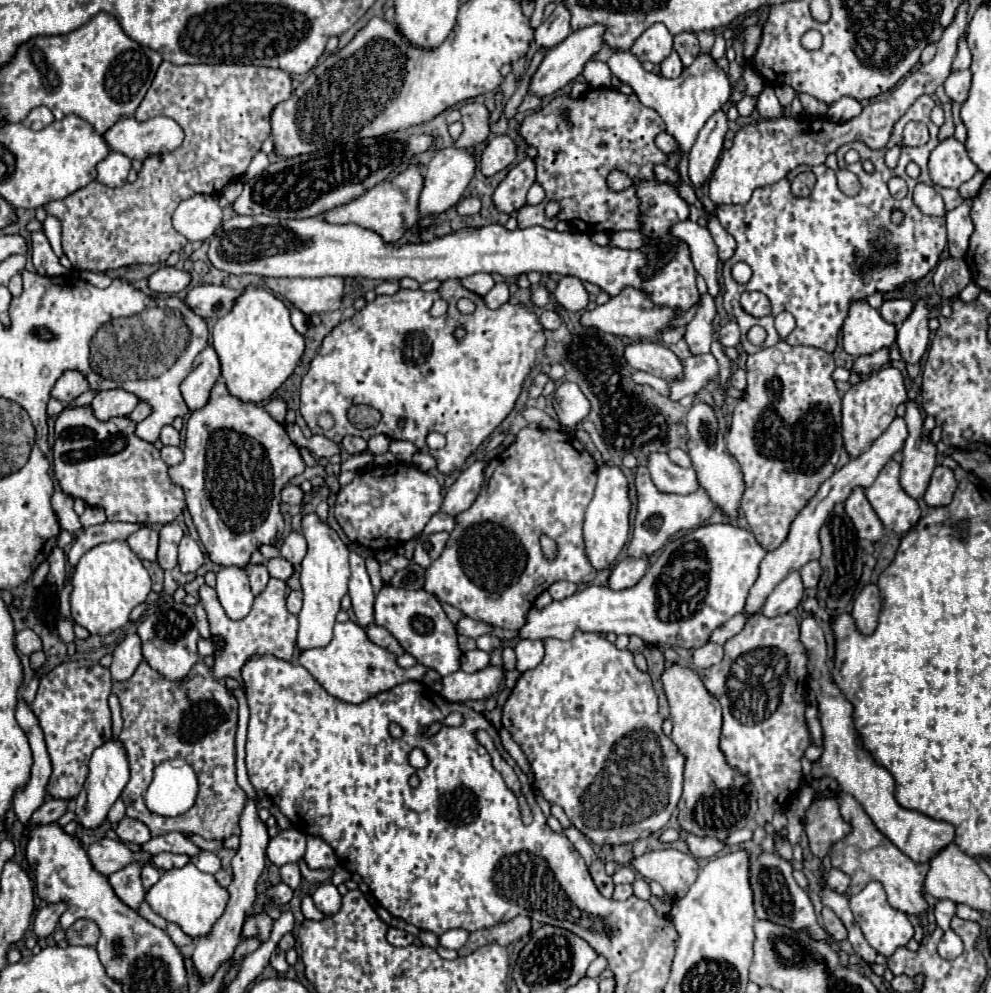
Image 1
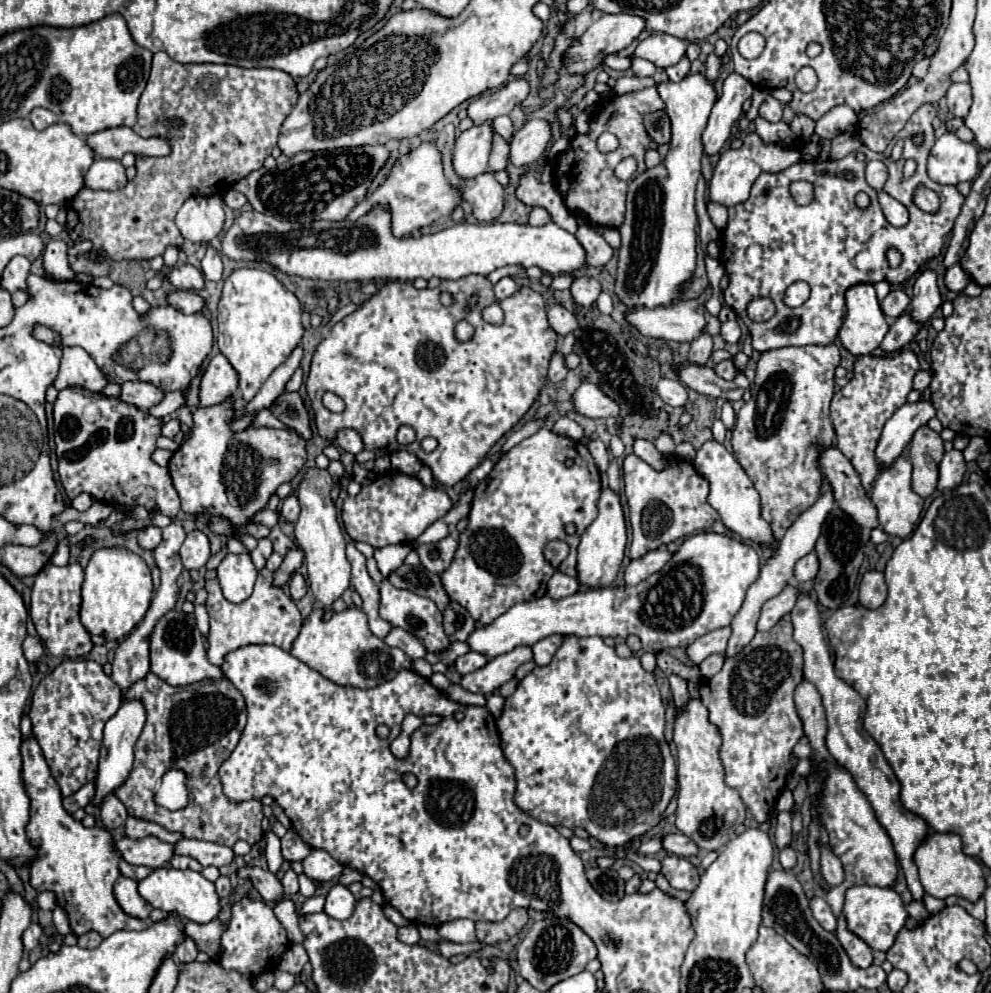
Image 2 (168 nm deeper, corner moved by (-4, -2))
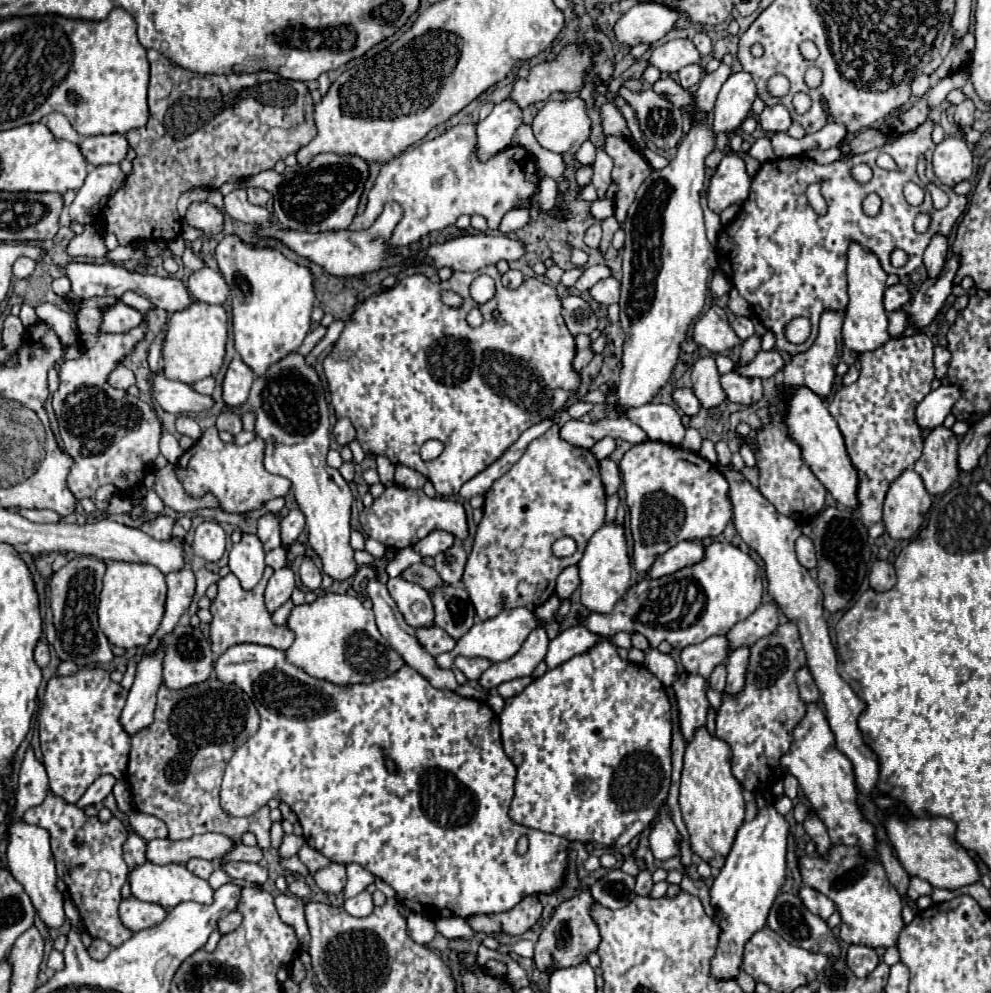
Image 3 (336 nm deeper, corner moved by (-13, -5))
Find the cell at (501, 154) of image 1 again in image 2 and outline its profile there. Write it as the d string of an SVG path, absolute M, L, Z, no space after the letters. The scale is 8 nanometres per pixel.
M530 119L524 123L522 129L516 131L510 147L512 147L512 165L514 167L528 167L536 163L542 153L546 151L552 139L550 121L546 119Z

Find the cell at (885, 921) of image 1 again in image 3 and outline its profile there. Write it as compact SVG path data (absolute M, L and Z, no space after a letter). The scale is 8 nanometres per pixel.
M833 846L829 858L801 856L799 870L803 882L825 896L829 896L841 912L841 940L847 944L863 944L871 948L897 946L899 932L903 930L903 900L887 880L881 862L859 858L855 846Z

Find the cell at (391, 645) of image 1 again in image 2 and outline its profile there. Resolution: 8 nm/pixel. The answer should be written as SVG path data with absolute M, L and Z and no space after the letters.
M394 627L394 629L390 631L390 635L388 635L384 641L386 641L390 647L402 649L410 659L420 659L420 657L426 655L424 643L422 643L416 635L408 633L408 631L400 629L400 627Z

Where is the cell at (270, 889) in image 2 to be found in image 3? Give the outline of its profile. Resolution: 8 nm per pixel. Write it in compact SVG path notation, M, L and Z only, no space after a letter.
M229 862L225 866L221 866L229 876L251 882L251 884L265 884L269 878L269 870L265 866L259 864L247 864L247 862Z

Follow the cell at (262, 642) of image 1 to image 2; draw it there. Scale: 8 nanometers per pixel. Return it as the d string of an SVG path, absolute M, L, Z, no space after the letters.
M268 569L258 571L258 579L252 591L252 597L248 597L242 603L230 603L220 589L218 579L206 581L208 591L208 615L210 615L210 631L208 631L208 661L214 665L222 665L222 659L228 651L234 651L244 645L254 643L270 643L284 651L290 651L292 641L298 637L298 631L302 627L302 615L290 595L286 595L282 589L272 585L272 573Z

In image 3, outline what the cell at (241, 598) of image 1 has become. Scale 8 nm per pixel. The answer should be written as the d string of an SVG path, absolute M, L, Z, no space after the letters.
M243 534L241 542L231 548L229 570L239 578L243 590L253 590L259 584L259 580L263 578L263 570L265 570L265 552L263 552L263 546L255 534Z

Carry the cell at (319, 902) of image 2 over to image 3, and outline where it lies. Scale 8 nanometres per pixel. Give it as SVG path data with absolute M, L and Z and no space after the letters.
M349 864L347 866L347 886L343 890L343 898L351 898L351 896L363 892L373 880L375 880L375 876L371 872L367 872L363 866Z

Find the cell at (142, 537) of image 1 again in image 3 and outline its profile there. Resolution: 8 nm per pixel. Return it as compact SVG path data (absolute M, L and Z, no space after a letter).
M159 514L155 520L145 522L141 530L155 540L167 540L167 538L171 538L171 528L173 528L173 520L169 516Z

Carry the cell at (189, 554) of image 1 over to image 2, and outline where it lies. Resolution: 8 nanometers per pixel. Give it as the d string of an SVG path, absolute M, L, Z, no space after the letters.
M198 529L190 531L184 539L184 543L182 543L180 557L182 557L182 563L188 571L204 567L206 561L210 559L210 541L208 541L208 537Z

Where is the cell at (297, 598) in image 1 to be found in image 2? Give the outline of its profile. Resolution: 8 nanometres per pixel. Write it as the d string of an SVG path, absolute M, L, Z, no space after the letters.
M294 573L294 575L292 575L288 587L290 587L290 595L292 595L294 601L302 599L302 597L306 595L306 591L308 591L308 587L306 587L306 579L304 579L300 573Z

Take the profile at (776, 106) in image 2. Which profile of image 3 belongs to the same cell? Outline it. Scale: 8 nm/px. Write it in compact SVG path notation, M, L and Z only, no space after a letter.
M783 104L765 106L765 110L759 114L759 124L767 132L783 132L791 126L791 116Z

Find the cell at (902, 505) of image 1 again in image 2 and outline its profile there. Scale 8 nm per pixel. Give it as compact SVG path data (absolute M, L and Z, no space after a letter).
M898 457L890 467L880 471L880 475L872 487L872 493L870 493L870 499L878 509L880 527L888 535L896 535L902 539L906 539L914 531L914 527L920 523L920 513L922 513L922 505L924 505L924 499L912 491L910 475L912 475L910 461L904 457Z

